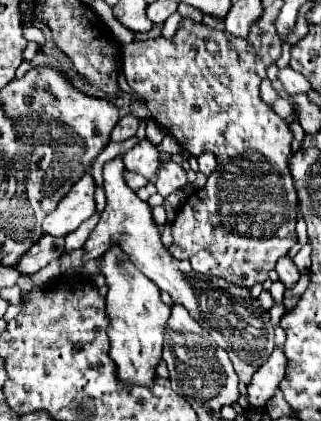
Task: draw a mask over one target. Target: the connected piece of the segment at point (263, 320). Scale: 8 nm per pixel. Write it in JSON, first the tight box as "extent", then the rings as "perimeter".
{"extent":[83,156,275,384],"perimeter":[[[121,156],[115,160],[105,162],[103,166],[103,188],[107,196],[107,206],[101,214],[99,224],[87,238],[83,250],[83,262],[89,262],[93,258],[99,258],[113,242],[123,248],[125,254],[129,254],[131,262],[147,276],[151,278],[161,290],[167,290],[175,304],[183,304],[189,314],[209,332],[217,332],[223,338],[223,344],[239,380],[243,384],[249,382],[249,378],[255,374],[255,370],[269,358],[275,342],[273,342],[273,326],[269,322],[269,312],[265,312],[257,300],[249,296],[249,290],[239,288],[229,282],[221,280],[199,280],[193,272],[189,262],[177,260],[171,256],[167,248],[161,244],[161,236],[157,230],[157,224],[151,218],[151,208],[147,202],[139,200],[135,192],[125,184],[123,180],[125,166],[121,162]]]}

